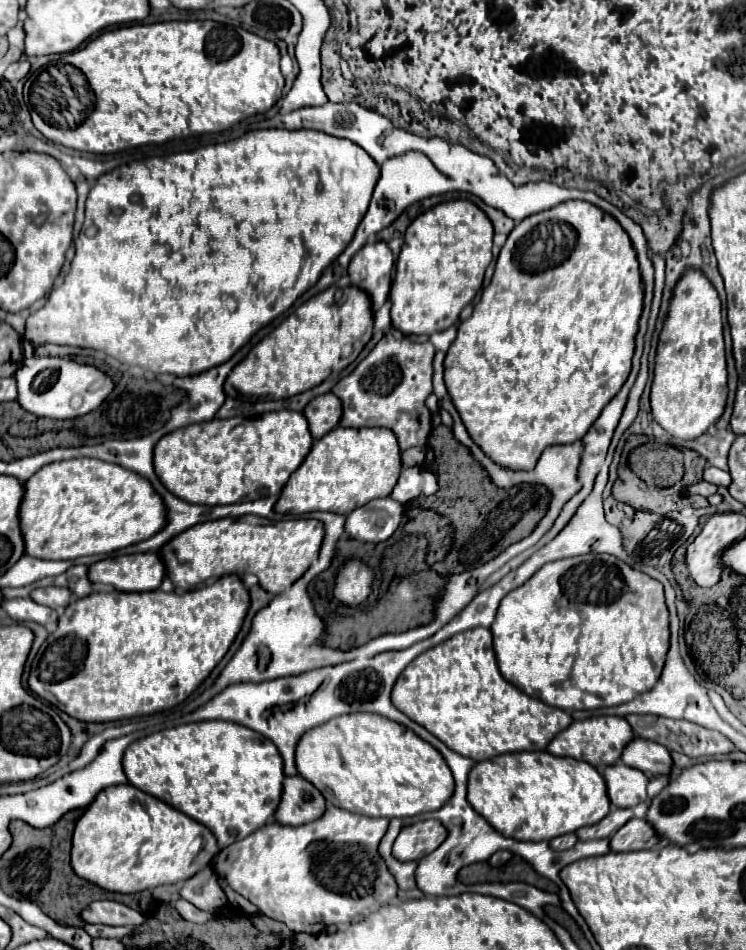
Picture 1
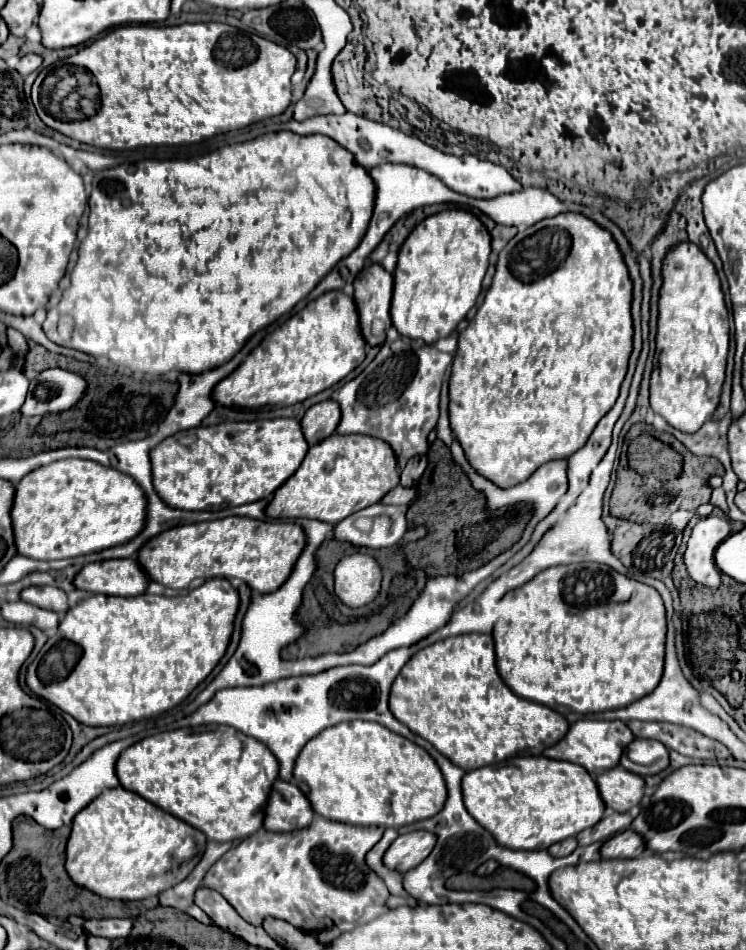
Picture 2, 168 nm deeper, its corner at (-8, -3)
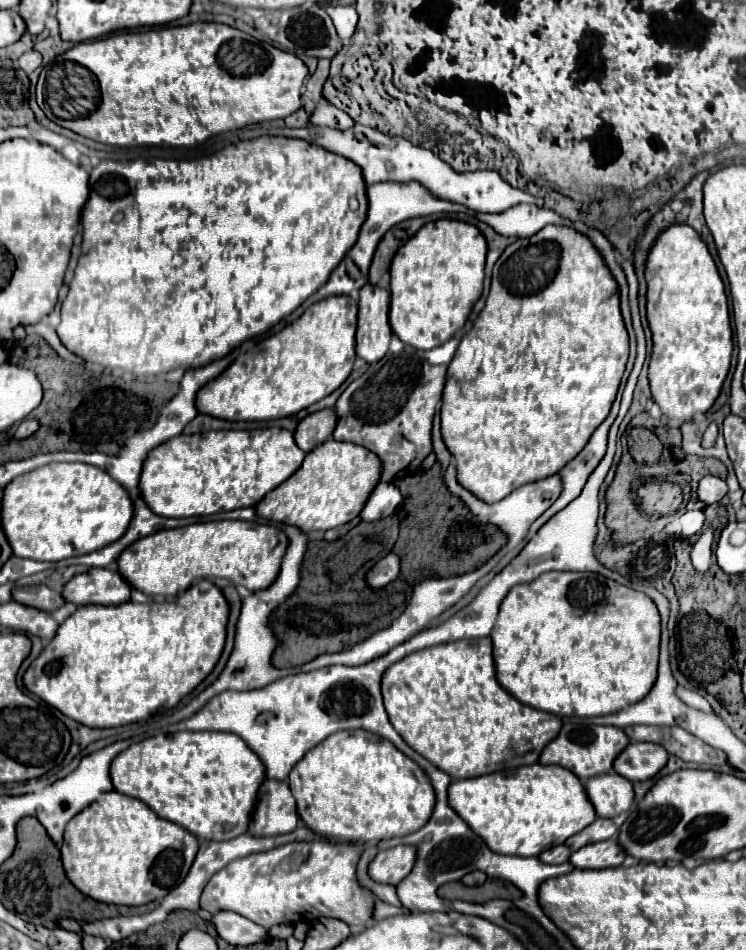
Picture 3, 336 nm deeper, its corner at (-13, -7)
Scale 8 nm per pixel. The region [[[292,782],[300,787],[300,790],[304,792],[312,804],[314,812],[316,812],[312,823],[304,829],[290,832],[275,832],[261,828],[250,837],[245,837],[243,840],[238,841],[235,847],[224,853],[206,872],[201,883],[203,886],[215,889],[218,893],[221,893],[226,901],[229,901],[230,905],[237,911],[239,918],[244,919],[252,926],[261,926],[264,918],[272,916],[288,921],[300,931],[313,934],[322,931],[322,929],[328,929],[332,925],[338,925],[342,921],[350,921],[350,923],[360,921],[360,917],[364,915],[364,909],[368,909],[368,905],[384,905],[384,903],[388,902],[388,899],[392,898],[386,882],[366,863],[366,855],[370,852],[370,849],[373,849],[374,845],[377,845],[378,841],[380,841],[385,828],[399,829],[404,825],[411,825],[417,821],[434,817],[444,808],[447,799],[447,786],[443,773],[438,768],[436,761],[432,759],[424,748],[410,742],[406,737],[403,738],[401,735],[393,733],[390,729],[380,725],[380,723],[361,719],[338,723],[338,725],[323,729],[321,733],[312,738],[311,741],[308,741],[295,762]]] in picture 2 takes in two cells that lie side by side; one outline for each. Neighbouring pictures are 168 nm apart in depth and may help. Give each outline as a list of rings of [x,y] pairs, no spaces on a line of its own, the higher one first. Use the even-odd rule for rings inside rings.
[[[354,720],[323,729],[297,757],[292,782],[308,797],[317,815],[363,827],[402,828],[437,815],[447,799],[446,780],[436,761],[419,745],[380,723]]]
[[[317,814],[308,827],[298,831],[275,832],[261,828],[257,833],[250,835],[250,837],[245,837],[243,840],[238,841],[235,847],[232,847],[232,849],[224,853],[224,855],[210,867],[210,870],[206,872],[201,885],[215,889],[218,893],[221,893],[226,901],[229,901],[230,905],[237,911],[239,918],[244,919],[244,921],[247,921],[252,926],[261,926],[264,918],[272,916],[288,921],[288,923],[294,925],[294,927],[300,929],[300,931],[313,934],[322,931],[322,929],[328,929],[328,927],[332,927],[332,925],[338,925],[338,923],[342,923],[342,921],[356,923],[356,921],[360,921],[360,917],[364,915],[364,909],[368,909],[368,905],[384,905],[384,903],[388,902],[388,899],[392,898],[386,882],[366,863],[366,855],[370,852],[370,849],[373,849],[374,845],[377,845],[378,841],[380,841],[384,830],[385,828],[379,826],[363,827],[360,825],[331,821],[331,819],[325,819],[325,817]]]

